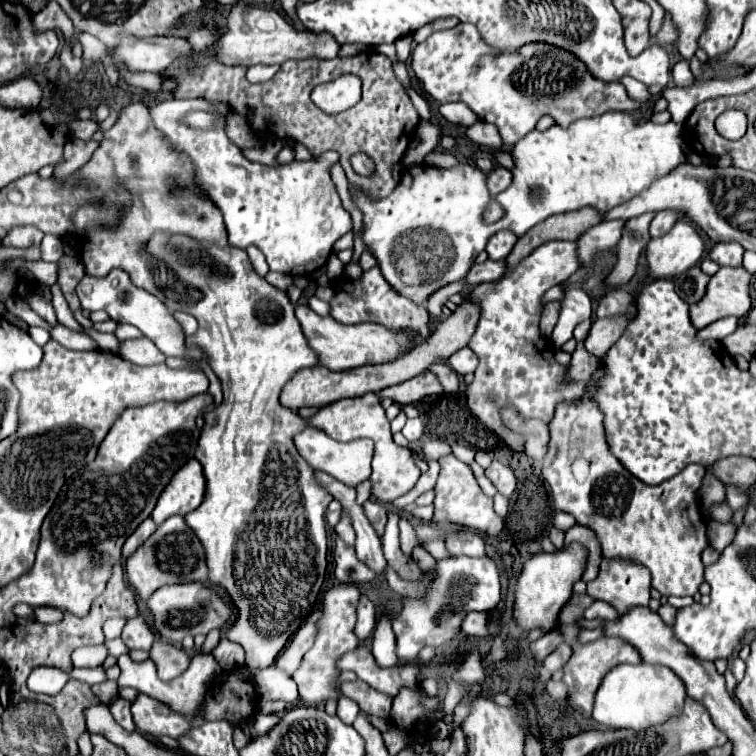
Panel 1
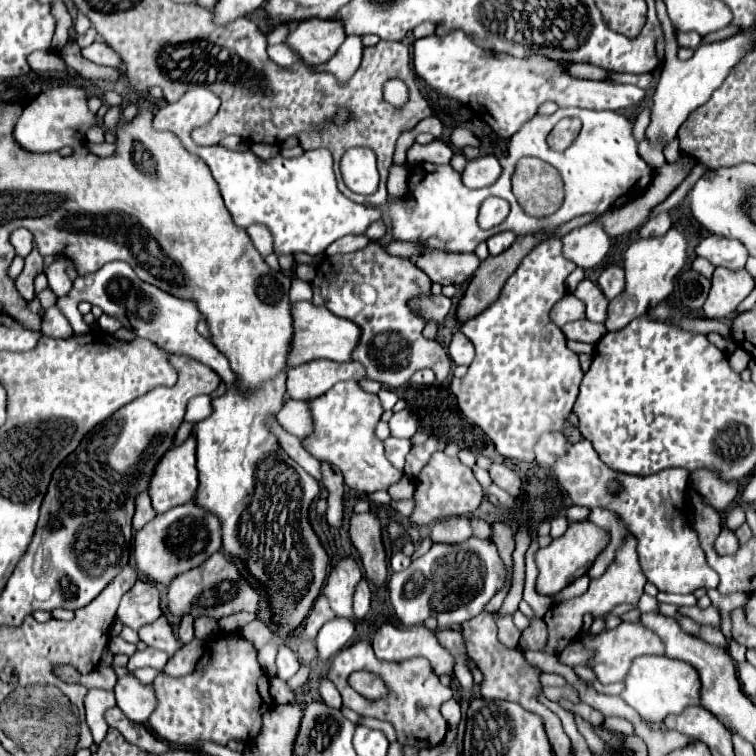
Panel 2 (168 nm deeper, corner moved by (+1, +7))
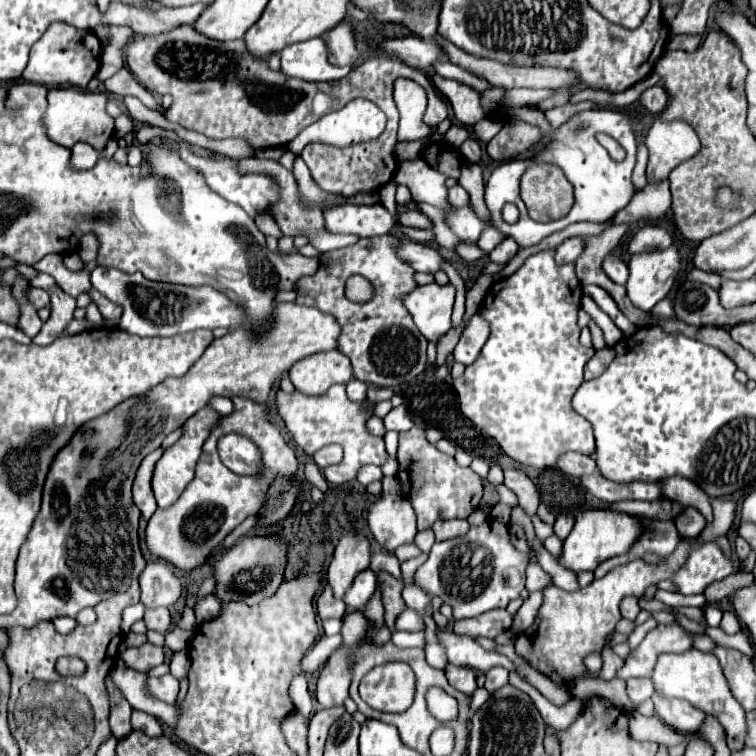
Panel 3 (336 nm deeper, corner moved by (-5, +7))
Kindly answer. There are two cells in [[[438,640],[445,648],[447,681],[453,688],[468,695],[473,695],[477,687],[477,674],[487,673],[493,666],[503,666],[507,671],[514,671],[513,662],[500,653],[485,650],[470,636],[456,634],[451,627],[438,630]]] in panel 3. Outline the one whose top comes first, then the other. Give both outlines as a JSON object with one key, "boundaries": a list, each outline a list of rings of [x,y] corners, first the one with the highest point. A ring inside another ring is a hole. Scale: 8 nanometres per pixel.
{"boundaries":[[[[451,627],[438,630],[438,640],[445,648],[447,661],[455,666],[468,666],[477,674],[487,673],[493,666],[503,666],[514,671],[513,662],[500,653],[485,650],[470,636],[456,634]]],[[[447,663],[445,667],[447,681],[453,688],[468,695],[473,695],[477,687],[477,671],[468,666],[455,666]]]]}

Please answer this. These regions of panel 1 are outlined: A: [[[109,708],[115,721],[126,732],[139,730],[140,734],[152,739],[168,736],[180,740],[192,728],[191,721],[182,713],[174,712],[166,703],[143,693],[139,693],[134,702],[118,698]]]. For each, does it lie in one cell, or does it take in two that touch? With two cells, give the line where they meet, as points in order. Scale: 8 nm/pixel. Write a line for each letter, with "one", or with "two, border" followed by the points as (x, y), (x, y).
A: two, border (132, 702), (130, 711), (133, 723), (137, 729)

